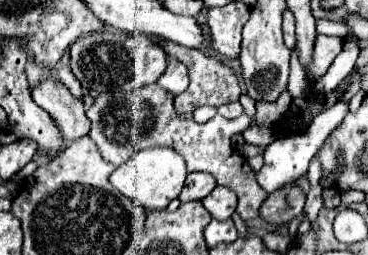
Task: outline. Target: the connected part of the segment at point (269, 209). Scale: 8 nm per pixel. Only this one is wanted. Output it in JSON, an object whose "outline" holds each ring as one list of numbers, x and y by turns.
{"outline":[[295,181,288,182,285,188,267,196,261,204,259,216,271,224,287,224,303,214,303,206,305,194,295,185]]}

